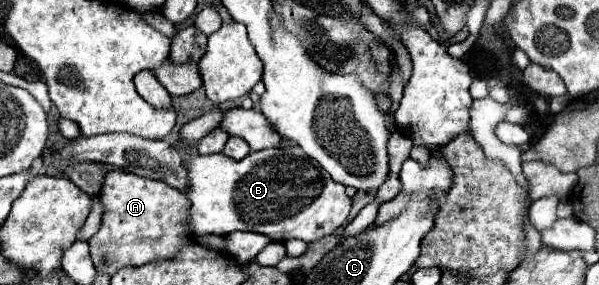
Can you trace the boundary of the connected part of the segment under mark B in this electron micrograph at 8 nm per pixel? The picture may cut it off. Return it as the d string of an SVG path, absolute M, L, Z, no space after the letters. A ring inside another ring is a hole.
M299 145L261 149L241 161L233 161L223 153L193 155L185 169L189 179L185 195L191 201L189 229L193 237L225 237L233 231L253 231L279 243L289 239L311 243L335 233L351 211L345 185L333 181Z

